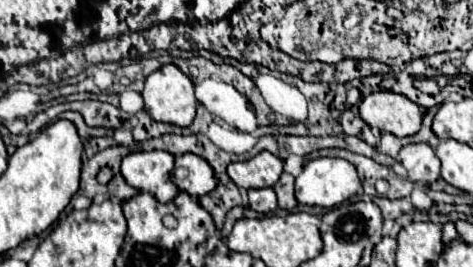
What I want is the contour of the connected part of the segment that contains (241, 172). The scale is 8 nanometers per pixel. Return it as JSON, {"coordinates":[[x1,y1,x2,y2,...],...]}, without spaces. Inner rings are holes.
{"coordinates":[[260,152,258,156,232,162,228,166,228,176,238,188,268,188,278,182,282,174,282,160,270,152]]}

